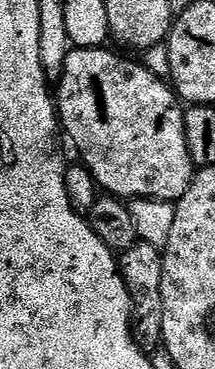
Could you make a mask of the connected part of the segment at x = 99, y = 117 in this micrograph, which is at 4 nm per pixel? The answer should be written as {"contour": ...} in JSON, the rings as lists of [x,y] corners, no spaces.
{"contour":[[[72,48],[67,54],[65,68],[57,83],[57,117],[61,123],[64,135],[71,137],[73,145],[79,149],[82,165],[93,176],[93,180],[99,185],[100,191],[106,192],[110,197],[120,200],[134,200],[137,198],[152,198],[158,202],[178,202],[185,192],[189,192],[189,184],[195,179],[196,167],[189,156],[189,144],[185,140],[185,120],[183,119],[184,107],[181,99],[174,89],[164,79],[158,78],[152,70],[147,69],[142,61],[130,62],[119,54],[114,54],[111,48],[85,48],[84,50]]]}

